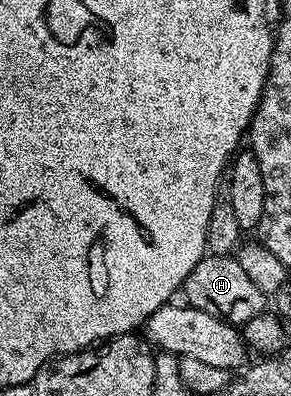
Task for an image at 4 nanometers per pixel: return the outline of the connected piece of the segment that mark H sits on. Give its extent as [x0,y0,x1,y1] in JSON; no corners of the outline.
[181,255,265,326]

